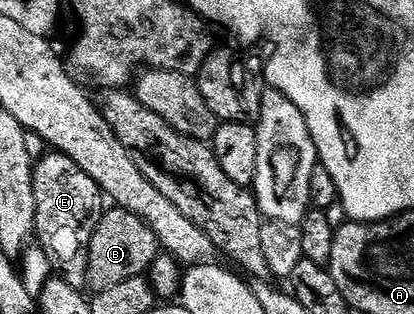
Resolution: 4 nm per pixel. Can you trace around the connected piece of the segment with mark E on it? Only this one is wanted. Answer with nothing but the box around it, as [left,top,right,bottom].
[33,151,105,290]

